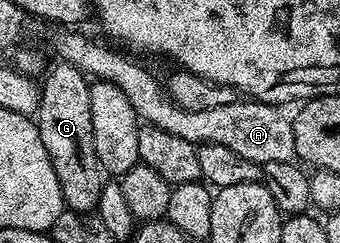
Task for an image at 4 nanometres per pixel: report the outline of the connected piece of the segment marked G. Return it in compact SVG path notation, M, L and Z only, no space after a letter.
M54 62L44 72L46 81L40 84L42 97L38 103L36 123L40 142L44 142L44 150L48 150L48 158L52 162L52 170L56 170L56 178L60 182L63 205L71 212L94 212L100 202L100 190L104 183L104 173L96 158L96 146L92 142L92 102L90 101L90 84L87 77L76 66Z

